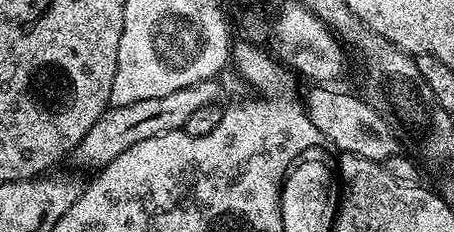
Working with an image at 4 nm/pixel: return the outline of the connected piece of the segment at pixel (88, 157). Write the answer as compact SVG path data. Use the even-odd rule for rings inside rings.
M226 69L207 81L199 81L199 85L187 85L187 89L178 89L164 97L150 97L148 101L135 101L122 107L110 105L99 117L99 121L91 125L87 137L83 137L81 144L71 153L71 160L77 167L106 167L111 161L115 161L115 157L119 157L119 153L123 153L123 149L131 149L131 145L147 141L147 137L159 137L159 133L182 130L187 125L187 120L197 110L203 109L203 105L225 105L236 100L240 96L237 94L241 87L243 88L243 80L236 70Z

